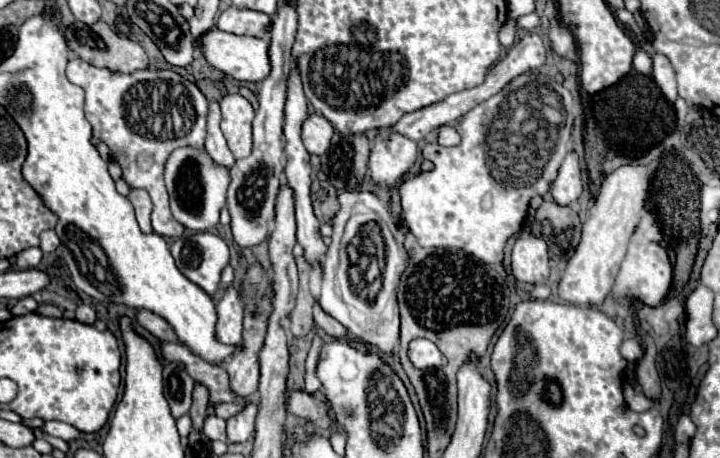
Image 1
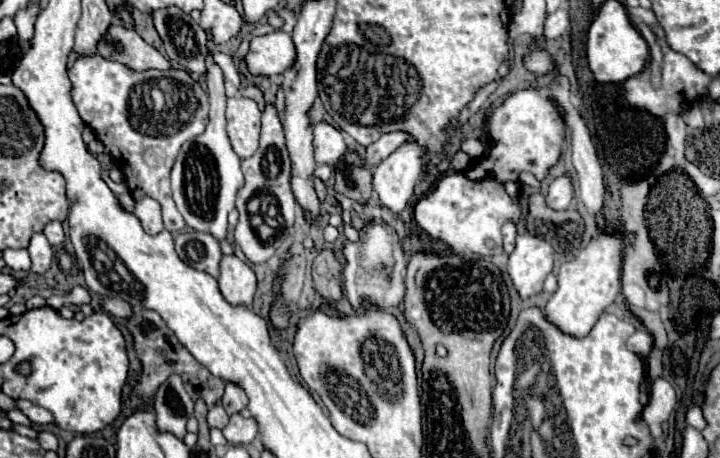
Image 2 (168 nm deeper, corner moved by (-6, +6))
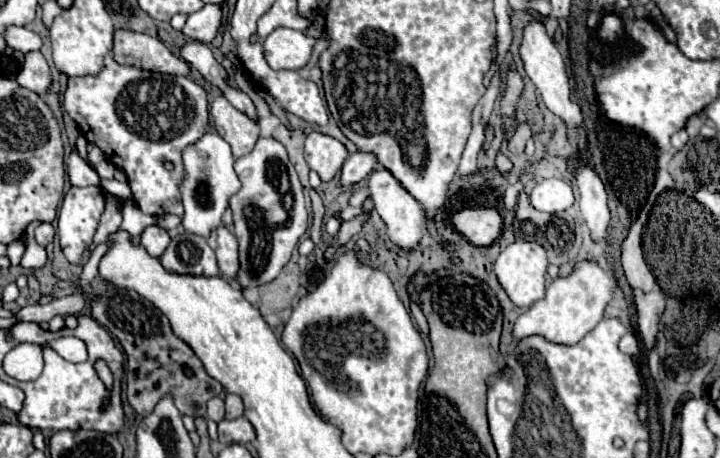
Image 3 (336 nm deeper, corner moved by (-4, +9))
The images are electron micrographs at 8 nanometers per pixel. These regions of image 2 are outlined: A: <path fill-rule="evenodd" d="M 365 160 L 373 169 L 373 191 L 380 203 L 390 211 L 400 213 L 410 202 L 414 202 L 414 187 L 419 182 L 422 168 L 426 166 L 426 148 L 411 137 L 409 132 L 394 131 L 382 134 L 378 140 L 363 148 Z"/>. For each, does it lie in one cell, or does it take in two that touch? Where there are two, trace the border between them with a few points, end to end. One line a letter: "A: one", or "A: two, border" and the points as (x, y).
A: two, border (411, 138), (400, 143), (373, 169)

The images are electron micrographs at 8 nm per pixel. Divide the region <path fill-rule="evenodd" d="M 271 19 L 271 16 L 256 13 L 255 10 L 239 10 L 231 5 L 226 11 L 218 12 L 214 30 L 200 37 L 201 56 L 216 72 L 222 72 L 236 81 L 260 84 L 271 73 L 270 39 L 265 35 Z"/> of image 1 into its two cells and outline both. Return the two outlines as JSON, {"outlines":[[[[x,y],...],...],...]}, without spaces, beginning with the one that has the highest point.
{"outlines":[[[[233,5],[219,13],[215,23],[217,30],[235,34],[235,36],[265,37],[265,31],[271,25],[271,16],[256,13],[255,10],[239,10]]],[[[214,27],[214,30],[200,37],[199,44],[202,47],[201,56],[209,63],[209,67],[236,81],[260,84],[271,73],[270,39],[267,36],[262,38],[235,36],[235,34],[225,33]]]]}

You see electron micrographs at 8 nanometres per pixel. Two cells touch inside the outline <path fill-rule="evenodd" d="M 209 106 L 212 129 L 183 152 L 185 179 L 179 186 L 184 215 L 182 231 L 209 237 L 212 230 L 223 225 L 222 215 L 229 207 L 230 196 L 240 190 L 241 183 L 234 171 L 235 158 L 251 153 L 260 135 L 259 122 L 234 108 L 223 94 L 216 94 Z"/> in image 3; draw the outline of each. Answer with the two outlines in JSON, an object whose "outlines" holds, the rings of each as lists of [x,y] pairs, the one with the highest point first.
{"outlines":[[[[216,94],[209,106],[212,129],[230,145],[235,158],[251,153],[260,135],[259,122],[234,108],[223,94]]],[[[215,129],[206,132],[198,142],[184,150],[185,179],[179,186],[184,210],[180,226],[182,231],[207,238],[212,230],[223,225],[222,215],[229,207],[230,196],[237,193],[241,186],[234,163],[230,145]]]]}

